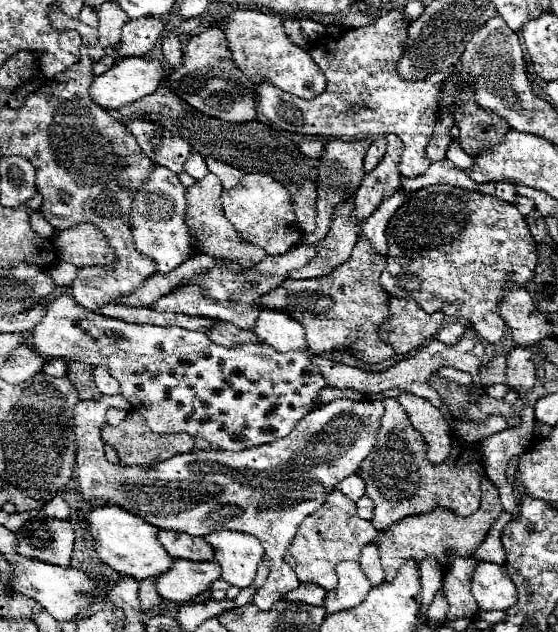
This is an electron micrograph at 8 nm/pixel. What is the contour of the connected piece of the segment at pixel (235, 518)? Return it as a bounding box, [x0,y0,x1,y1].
[73,396,383,610]

